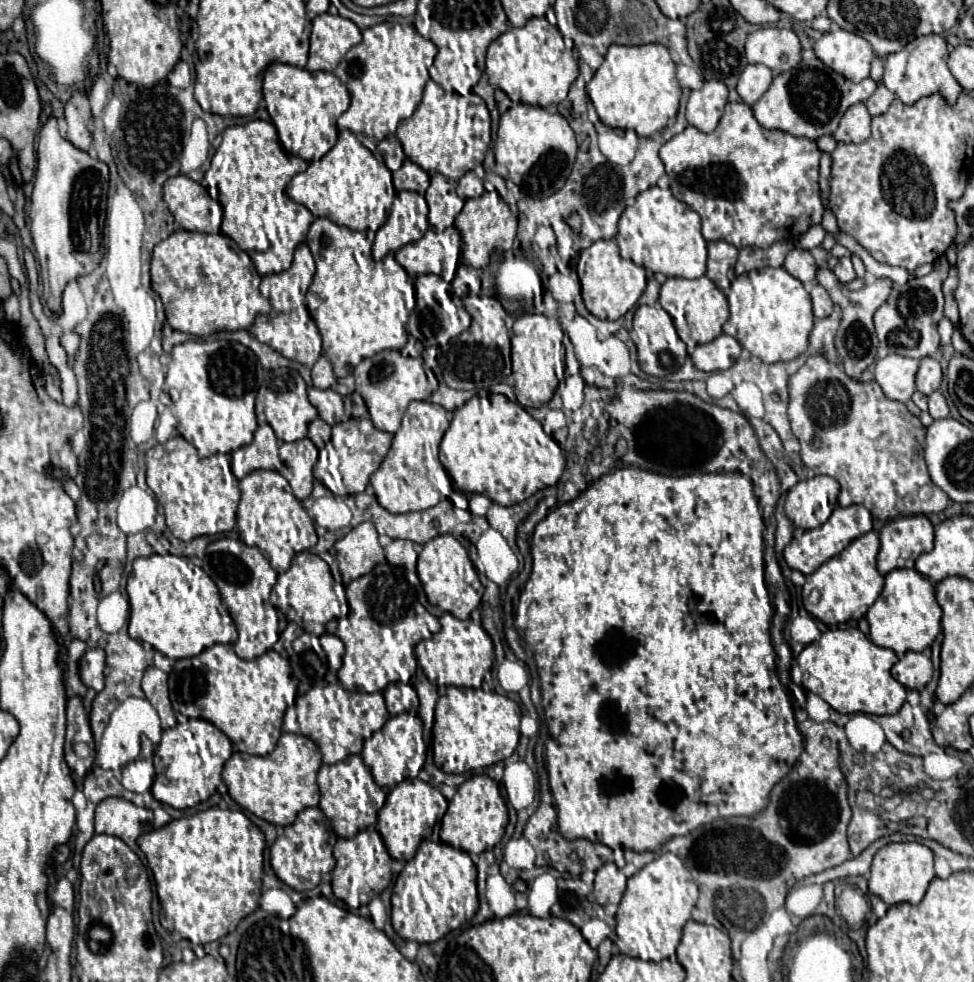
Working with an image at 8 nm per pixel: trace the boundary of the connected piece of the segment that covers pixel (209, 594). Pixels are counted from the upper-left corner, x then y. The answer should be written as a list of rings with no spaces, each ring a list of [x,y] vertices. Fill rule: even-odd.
[[[172,553],[138,557],[126,591],[130,599],[130,637],[150,643],[170,659],[196,657],[216,643],[234,643],[238,639],[216,583],[188,557]]]

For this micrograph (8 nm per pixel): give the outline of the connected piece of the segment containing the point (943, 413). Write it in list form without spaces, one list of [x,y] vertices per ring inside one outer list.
[[[934,391],[930,397],[928,397],[928,413],[934,417],[934,419],[944,419],[950,415],[948,411],[948,403],[944,399],[944,395],[940,391]]]

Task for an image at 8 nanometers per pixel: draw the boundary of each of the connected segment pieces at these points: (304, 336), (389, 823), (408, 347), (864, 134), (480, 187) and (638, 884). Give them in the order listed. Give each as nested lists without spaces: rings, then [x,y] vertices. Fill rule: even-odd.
[[[302,243],[302,245],[296,247],[294,261],[292,261],[292,267],[288,271],[262,277],[262,281],[270,287],[268,299],[270,299],[270,305],[272,305],[274,313],[258,315],[254,324],[250,327],[250,333],[260,343],[270,345],[280,355],[284,355],[288,359],[294,359],[294,361],[298,361],[306,367],[312,367],[318,361],[318,357],[322,355],[322,339],[320,339],[318,327],[312,321],[310,313],[306,309],[306,303],[304,303],[304,295],[306,295],[306,291],[312,283],[314,273],[316,273],[316,265],[314,265],[312,253],[308,249],[308,245]]]
[[[406,779],[398,783],[386,797],[382,811],[378,811],[376,829],[382,835],[386,849],[392,859],[396,861],[410,861],[424,839],[430,839],[432,829],[446,813],[448,801],[436,787],[420,781],[420,779]]]
[[[409,336],[407,344],[401,350],[401,354],[404,356],[418,357],[421,355],[423,348],[423,345],[418,340]]]
[[[856,103],[854,107],[850,107],[838,129],[834,131],[834,139],[836,141],[846,141],[846,143],[862,143],[870,137],[870,113],[866,111],[864,103]]]
[[[468,171],[460,181],[458,181],[458,195],[462,199],[470,199],[470,197],[480,197],[484,193],[484,181],[474,173]]]
[[[662,853],[628,879],[628,887],[616,913],[618,939],[614,941],[613,954],[615,951],[644,961],[676,959],[682,927],[690,919],[690,911],[694,909],[696,901],[698,887],[680,857],[676,853]]]

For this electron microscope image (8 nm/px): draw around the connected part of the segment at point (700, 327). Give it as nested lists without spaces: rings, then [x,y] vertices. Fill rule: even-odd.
[[[678,277],[666,279],[660,289],[660,305],[672,317],[678,336],[686,344],[689,355],[694,352],[696,345],[708,343],[718,337],[722,333],[722,325],[728,321],[730,315],[726,295],[708,277],[700,277],[694,281]]]

